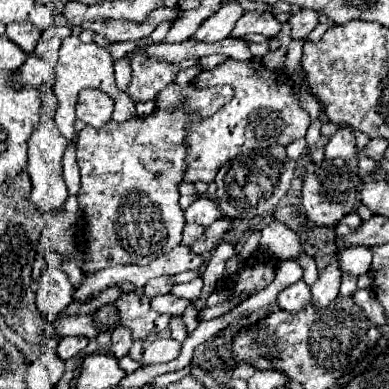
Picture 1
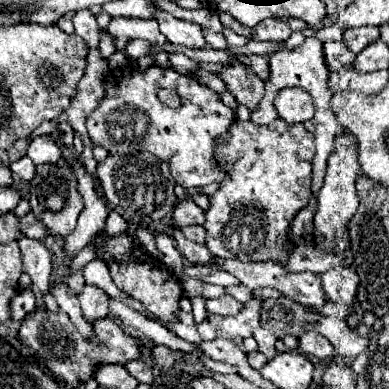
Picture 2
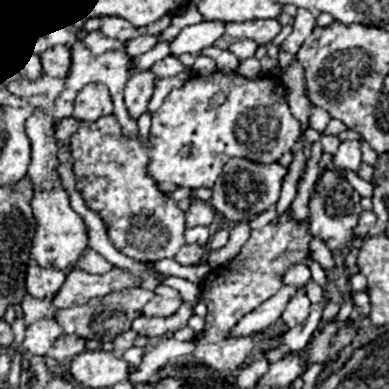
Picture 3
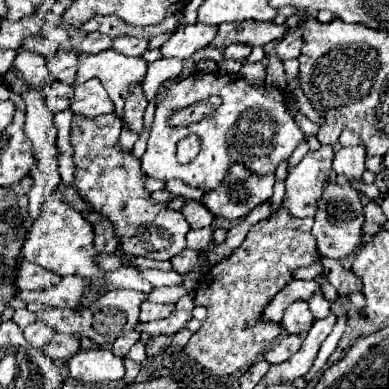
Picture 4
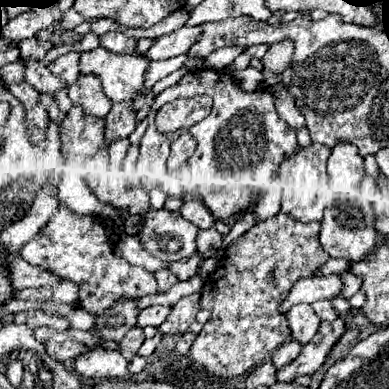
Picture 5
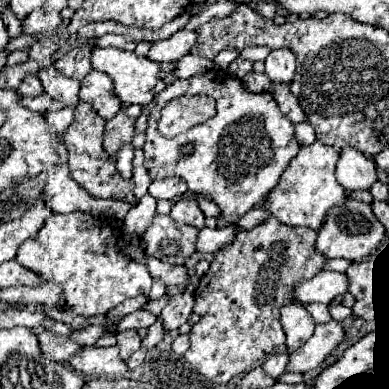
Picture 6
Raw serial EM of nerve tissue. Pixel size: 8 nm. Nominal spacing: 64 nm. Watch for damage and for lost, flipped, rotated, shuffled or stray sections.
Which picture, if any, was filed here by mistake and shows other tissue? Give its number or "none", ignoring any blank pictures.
none

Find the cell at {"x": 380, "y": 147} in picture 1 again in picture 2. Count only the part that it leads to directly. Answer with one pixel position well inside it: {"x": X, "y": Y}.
{"x": 19, "y": 149}

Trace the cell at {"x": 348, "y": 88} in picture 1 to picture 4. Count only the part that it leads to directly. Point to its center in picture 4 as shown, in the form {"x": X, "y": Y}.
{"x": 362, "y": 79}

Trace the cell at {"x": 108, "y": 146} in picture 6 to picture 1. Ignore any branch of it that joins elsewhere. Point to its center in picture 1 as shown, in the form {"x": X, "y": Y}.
{"x": 150, "y": 76}

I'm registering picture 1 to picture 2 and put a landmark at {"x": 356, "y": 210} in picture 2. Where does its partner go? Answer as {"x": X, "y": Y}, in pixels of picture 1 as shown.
{"x": 32, "y": 210}

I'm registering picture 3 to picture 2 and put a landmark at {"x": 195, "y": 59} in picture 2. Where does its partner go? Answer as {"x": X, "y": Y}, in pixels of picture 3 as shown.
{"x": 193, "y": 59}

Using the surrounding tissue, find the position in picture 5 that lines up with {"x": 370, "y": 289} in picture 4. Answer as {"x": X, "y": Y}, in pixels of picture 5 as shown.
{"x": 376, "y": 289}

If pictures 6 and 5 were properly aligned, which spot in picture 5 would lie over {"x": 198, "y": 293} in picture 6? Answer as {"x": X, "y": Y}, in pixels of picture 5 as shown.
{"x": 204, "y": 293}

